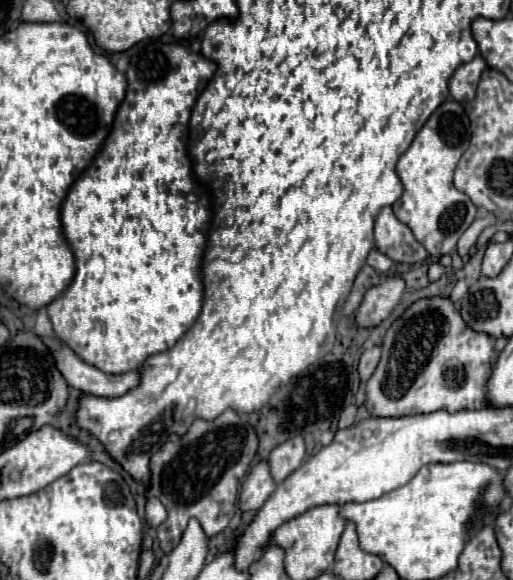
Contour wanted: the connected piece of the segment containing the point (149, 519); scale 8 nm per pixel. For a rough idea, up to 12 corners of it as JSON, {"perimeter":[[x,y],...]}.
{"perimeter":[[148,498],[144,518],[150,528],[166,520],[158,498]]}

